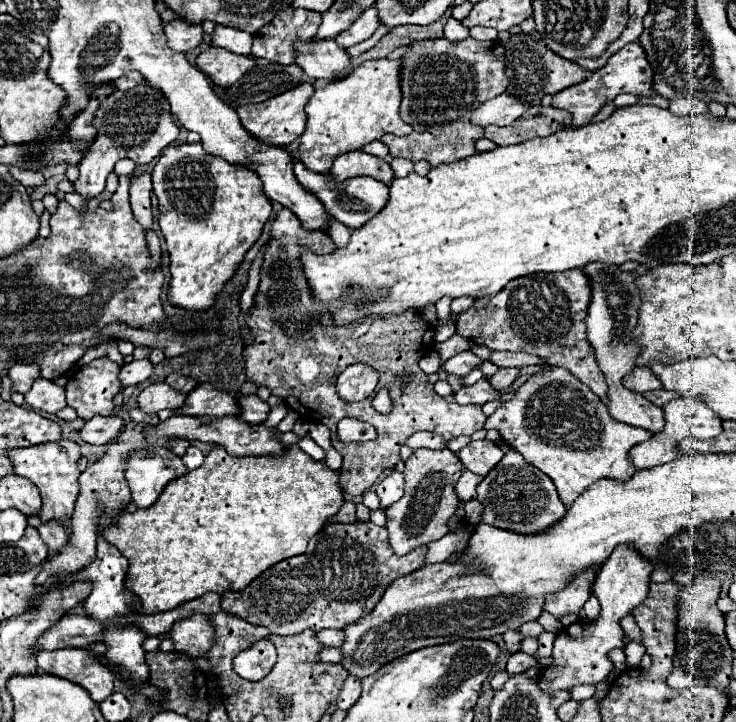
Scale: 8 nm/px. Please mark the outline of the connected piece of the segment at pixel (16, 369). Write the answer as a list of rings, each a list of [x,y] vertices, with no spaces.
[[[18,363],[10,369],[8,377],[14,381],[14,391],[18,393],[28,393],[32,383],[40,377],[40,367],[34,367],[34,365],[24,365],[24,363]]]

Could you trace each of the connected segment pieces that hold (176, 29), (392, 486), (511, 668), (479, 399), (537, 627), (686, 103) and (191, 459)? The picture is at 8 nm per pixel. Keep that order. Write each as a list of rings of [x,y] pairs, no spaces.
[[[174,19],[172,23],[164,25],[164,33],[168,37],[170,49],[180,53],[188,53],[204,41],[204,31],[200,25],[188,25],[180,19]]]
[[[396,469],[376,485],[376,495],[380,497],[380,503],[384,509],[396,503],[404,495],[404,486],[404,475]]]
[[[518,651],[518,653],[514,653],[514,655],[508,659],[506,669],[508,669],[510,675],[516,675],[516,673],[524,673],[524,671],[528,671],[528,669],[534,667],[534,665],[538,665],[536,657],[530,657],[530,655]]]
[[[480,379],[476,385],[472,387],[462,387],[458,393],[454,393],[454,399],[456,403],[460,405],[484,405],[488,401],[496,401],[500,399],[502,393],[496,391],[486,379]]]
[[[531,621],[524,623],[519,628],[520,634],[523,638],[526,637],[538,637],[544,632],[543,627],[537,621]]]
[[[674,99],[670,101],[670,111],[674,115],[698,115],[698,113],[706,113],[708,105],[704,105],[698,99]]]
[[[190,445],[188,451],[186,451],[186,455],[182,457],[182,461],[184,461],[184,465],[186,465],[188,469],[196,469],[196,467],[200,467],[200,465],[204,463],[204,455],[202,455],[202,451],[200,451],[198,447]]]

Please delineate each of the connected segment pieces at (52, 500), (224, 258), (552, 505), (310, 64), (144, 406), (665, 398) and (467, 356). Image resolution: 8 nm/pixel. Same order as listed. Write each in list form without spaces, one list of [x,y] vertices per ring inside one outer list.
[[[60,439],[54,443],[34,445],[28,449],[12,449],[8,451],[8,459],[12,459],[12,467],[18,475],[30,479],[42,495],[42,509],[38,517],[42,523],[48,523],[50,519],[58,519],[68,527],[70,533],[70,517],[74,511],[74,503],[78,497],[78,459],[80,459],[80,445],[68,439]]]
[[[202,143],[166,147],[152,171],[152,185],[158,197],[158,223],[170,253],[168,301],[188,311],[208,311],[216,303],[216,295],[234,277],[246,251],[262,235],[264,223],[272,213],[272,203],[264,195],[262,181],[254,171],[208,155]]]
[[[510,449],[504,459],[482,479],[478,485],[478,499],[484,499],[482,519],[488,525],[518,531],[524,535],[536,535],[538,531],[548,531],[552,523],[558,523],[566,515],[564,503],[556,493],[556,487],[548,475],[532,467],[522,459],[520,453]]]
[[[314,39],[300,41],[296,43],[296,53],[296,65],[316,81],[334,81],[342,77],[350,65],[350,57],[334,39],[322,39],[320,43]]]
[[[154,383],[146,387],[138,397],[138,407],[146,413],[158,413],[162,409],[180,409],[186,395],[172,389],[168,383]]]
[[[658,389],[658,391],[648,391],[648,393],[644,393],[644,397],[650,401],[650,403],[654,403],[654,405],[658,405],[658,407],[664,407],[664,403],[670,403],[672,399],[676,399],[676,397],[680,397],[676,391],[668,391],[668,389]]]
[[[462,351],[462,353],[454,355],[452,359],[448,359],[444,363],[444,369],[448,373],[452,373],[452,375],[464,377],[464,375],[468,375],[472,369],[476,369],[480,365],[482,365],[482,359],[480,357],[476,357],[472,351]]]

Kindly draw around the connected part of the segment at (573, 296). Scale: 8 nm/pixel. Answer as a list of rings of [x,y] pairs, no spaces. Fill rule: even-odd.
[[[582,269],[518,277],[496,295],[476,299],[468,311],[458,315],[456,329],[492,351],[524,351],[544,359],[550,367],[564,367],[586,383],[602,403],[608,403],[604,373],[596,365],[594,351],[586,341],[584,319],[588,315],[590,291],[590,279]]]

